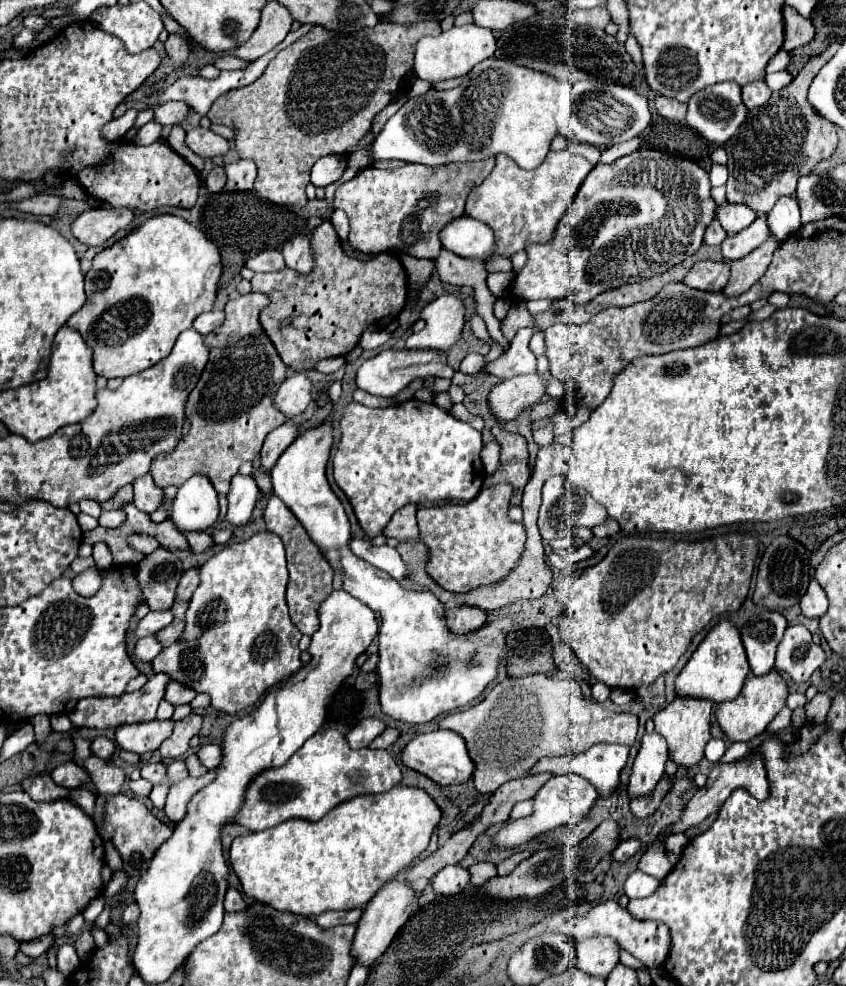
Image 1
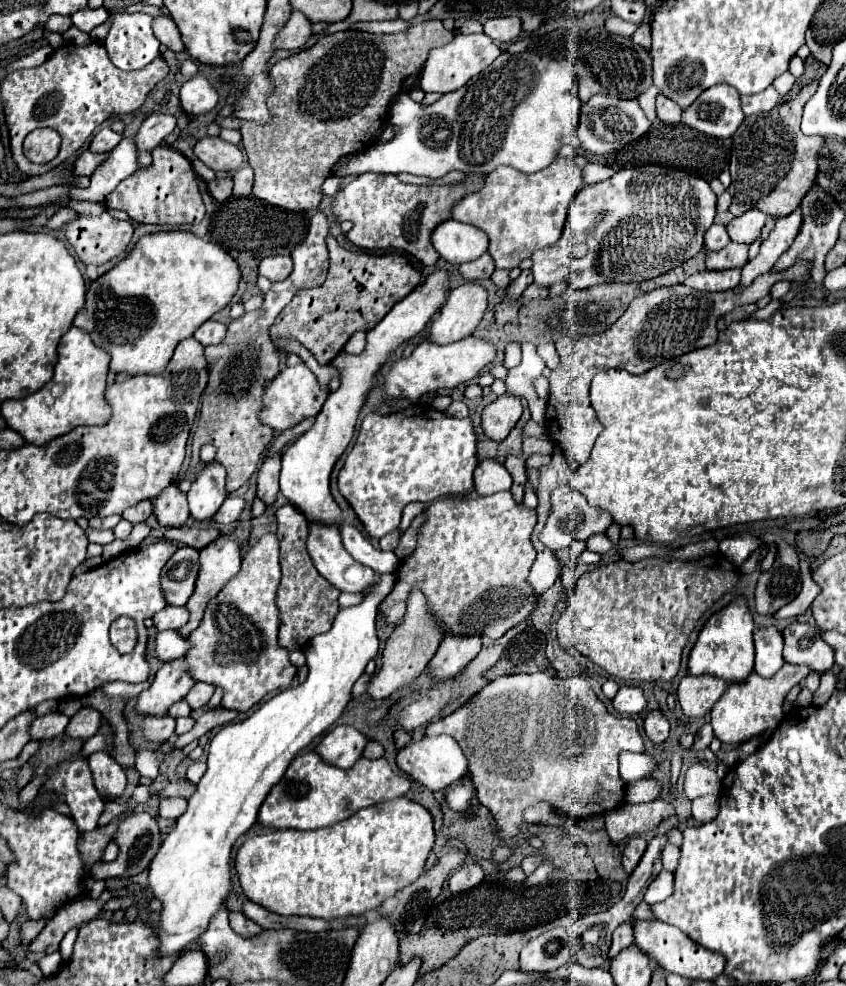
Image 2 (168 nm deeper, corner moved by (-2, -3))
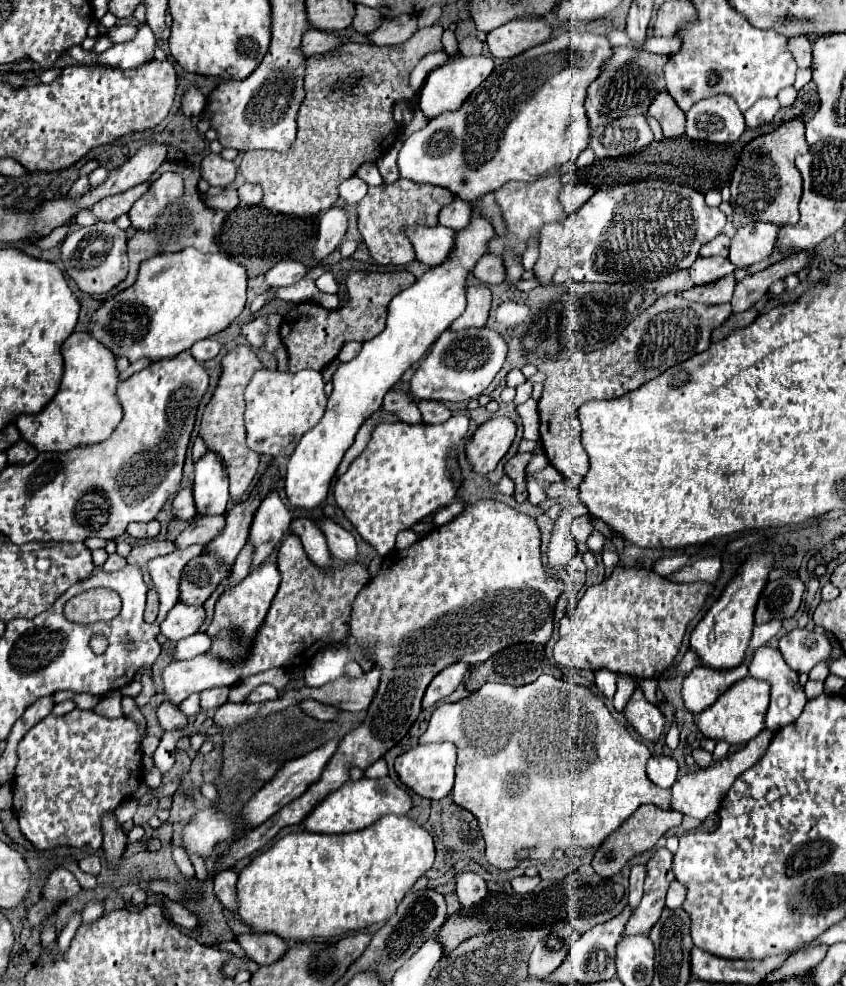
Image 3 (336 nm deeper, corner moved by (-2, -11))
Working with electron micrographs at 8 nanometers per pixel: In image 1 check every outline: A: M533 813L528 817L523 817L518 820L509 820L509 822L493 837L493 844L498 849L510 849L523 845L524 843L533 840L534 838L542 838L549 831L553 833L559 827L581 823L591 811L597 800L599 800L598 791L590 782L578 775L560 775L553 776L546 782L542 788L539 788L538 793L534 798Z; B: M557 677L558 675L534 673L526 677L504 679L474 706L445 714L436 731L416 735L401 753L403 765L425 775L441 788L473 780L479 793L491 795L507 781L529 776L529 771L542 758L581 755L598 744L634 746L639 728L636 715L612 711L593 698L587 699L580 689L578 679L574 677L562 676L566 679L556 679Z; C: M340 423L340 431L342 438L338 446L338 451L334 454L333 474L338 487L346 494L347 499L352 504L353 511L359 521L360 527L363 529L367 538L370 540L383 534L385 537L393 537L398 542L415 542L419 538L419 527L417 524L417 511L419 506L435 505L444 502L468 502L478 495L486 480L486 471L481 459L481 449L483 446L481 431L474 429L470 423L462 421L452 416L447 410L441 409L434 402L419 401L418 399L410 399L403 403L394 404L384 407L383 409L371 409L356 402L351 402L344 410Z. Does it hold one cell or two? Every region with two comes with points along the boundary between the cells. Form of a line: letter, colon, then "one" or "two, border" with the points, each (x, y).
A: one
B: two, border (440, 728), (453, 730), (464, 741), (465, 749), (474, 765), (471, 779)
C: two, border (418, 506), (415, 503), (402, 506), (389, 519), (383, 528), (383, 533)

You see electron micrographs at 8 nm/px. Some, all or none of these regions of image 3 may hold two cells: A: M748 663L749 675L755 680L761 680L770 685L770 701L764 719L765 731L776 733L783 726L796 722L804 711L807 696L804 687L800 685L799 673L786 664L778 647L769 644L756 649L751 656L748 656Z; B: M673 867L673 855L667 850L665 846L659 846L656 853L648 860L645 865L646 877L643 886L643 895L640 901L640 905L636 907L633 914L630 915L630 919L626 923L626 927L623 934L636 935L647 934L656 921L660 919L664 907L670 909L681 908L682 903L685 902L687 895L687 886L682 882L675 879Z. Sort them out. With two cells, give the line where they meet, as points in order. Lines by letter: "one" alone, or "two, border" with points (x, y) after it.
A: one
B: two, border (675, 879), (667, 888), (664, 898), (665, 906)

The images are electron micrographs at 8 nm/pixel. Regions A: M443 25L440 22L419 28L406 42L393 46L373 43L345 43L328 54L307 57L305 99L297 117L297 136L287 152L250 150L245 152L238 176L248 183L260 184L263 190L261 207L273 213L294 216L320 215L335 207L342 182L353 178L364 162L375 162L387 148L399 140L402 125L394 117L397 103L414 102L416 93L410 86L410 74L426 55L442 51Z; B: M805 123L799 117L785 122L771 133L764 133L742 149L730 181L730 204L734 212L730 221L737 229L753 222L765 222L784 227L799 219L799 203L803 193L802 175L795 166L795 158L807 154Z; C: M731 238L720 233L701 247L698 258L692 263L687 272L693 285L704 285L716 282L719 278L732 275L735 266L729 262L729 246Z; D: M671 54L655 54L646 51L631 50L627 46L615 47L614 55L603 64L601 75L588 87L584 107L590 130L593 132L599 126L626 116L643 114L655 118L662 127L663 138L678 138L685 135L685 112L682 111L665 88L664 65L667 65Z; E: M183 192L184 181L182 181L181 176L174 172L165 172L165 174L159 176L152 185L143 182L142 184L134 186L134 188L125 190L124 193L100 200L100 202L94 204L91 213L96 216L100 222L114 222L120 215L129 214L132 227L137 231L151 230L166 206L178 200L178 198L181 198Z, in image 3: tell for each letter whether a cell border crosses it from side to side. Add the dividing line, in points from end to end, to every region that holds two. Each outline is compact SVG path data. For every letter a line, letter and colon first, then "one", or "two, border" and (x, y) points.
A: one
B: one
C: two, border (698, 255), (720, 255), (727, 257)
D: two, border (665, 91), (661, 91), (652, 100), (646, 110), (646, 115)
E: two, border (149, 185), (147, 190), (129, 208), (127, 213)

